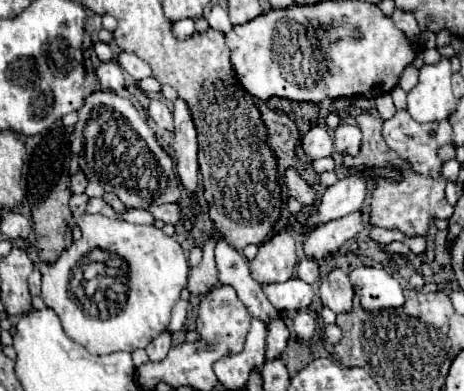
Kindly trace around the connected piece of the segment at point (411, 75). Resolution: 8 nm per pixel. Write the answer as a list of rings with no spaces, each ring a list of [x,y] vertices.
[[[407,67],[399,79],[398,86],[401,87],[405,93],[409,93],[415,85],[417,85],[417,75],[419,71],[415,67]]]

